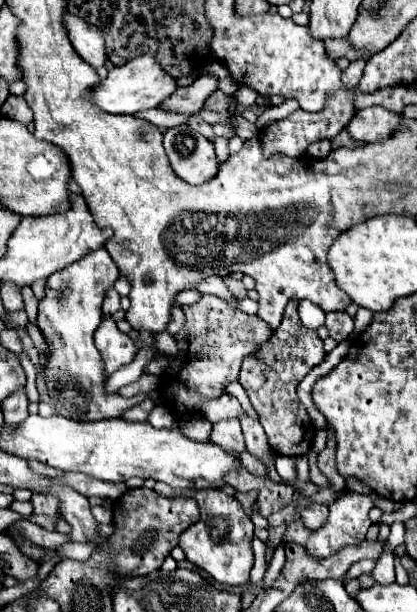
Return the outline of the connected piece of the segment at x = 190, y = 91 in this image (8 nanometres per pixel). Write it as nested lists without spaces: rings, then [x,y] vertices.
[[[201,75],[195,79],[193,85],[181,87],[171,97],[167,97],[161,103],[161,109],[177,113],[197,113],[203,109],[205,101],[217,91],[217,87],[219,79],[215,75]]]

